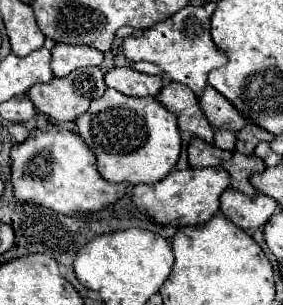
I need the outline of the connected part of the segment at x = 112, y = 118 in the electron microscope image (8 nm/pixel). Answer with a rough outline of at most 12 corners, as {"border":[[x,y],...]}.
{"border":[[107,89],[77,133],[111,183],[157,183],[177,163],[175,115]]}

